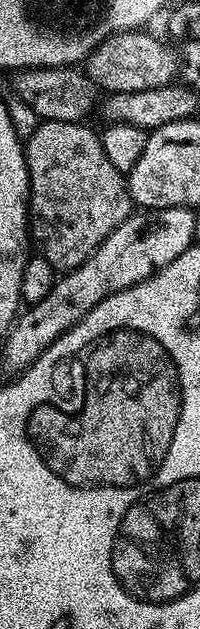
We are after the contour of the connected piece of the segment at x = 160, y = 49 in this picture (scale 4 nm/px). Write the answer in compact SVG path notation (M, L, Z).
M140 29L116 34L90 53L84 63L84 73L94 81L99 91L114 94L164 88L179 77L180 58L176 50L174 52L172 47L146 33L150 32Z

